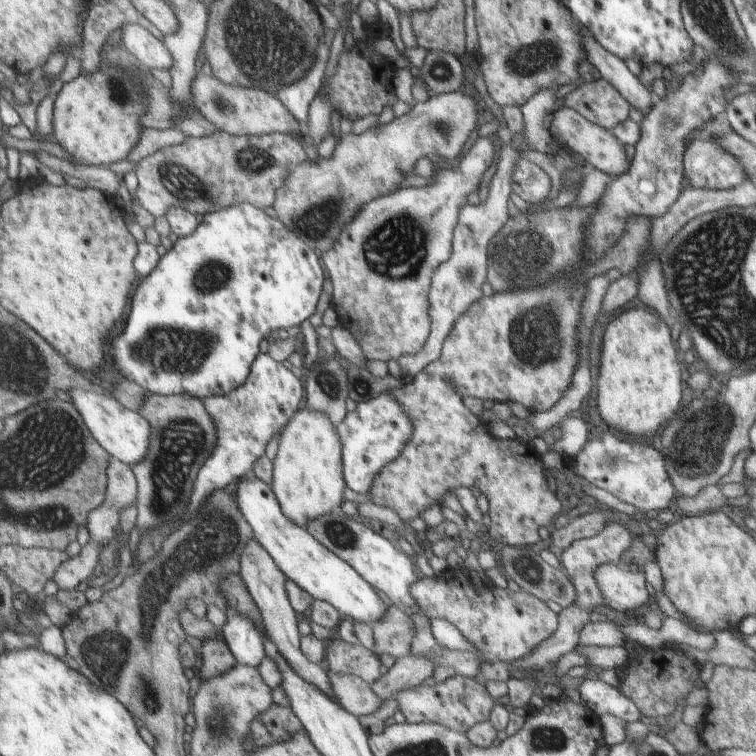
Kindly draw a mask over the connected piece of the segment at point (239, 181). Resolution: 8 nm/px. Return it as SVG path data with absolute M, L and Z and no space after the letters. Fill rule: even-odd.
M216 129L209 136L186 137L180 144L163 147L152 155L134 164L132 170L137 178L136 197L141 206L154 218L161 216L170 207L179 205L191 214L213 213L220 208L237 203L249 203L263 210L273 206L275 194L286 182L286 168L305 163L307 154L303 152L296 136L283 133L268 135L230 135Z

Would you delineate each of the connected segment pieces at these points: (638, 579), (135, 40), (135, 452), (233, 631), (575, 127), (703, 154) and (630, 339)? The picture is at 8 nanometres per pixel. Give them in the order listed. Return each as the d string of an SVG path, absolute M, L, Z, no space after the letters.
M604 563L598 566L592 577L600 589L604 604L617 612L639 608L648 601L641 570L633 573L626 566Z
M123 23L120 27L120 41L124 48L134 56L141 66L148 70L152 68L170 69L171 55L165 45L141 25Z
M73 387L67 392L84 418L85 424L89 427L91 434L109 451L109 454L125 461L132 466L138 463L148 452L148 434L151 433L148 422L134 410L123 406L115 397L106 395L101 391L94 390L93 387L87 389Z
M225 609L226 624L219 630L240 665L257 668L263 660L264 650L261 633L253 623L231 609Z
M560 107L557 110L550 111L548 133L555 141L563 143L570 154L579 156L588 168L596 168L609 175L621 175L628 167L627 158L623 151L623 144L604 127L597 123L589 122L584 116L577 111L567 107Z
M696 139L685 148L683 172L692 189L720 191L746 180L741 165L710 140Z
M635 303L606 324L601 338L597 376L597 412L609 430L640 439L653 436L661 422L669 420L681 402L681 372L671 346L667 325L653 312Z

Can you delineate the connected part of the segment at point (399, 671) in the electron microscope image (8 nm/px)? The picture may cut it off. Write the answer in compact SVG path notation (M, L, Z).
M405 655L396 658L387 672L371 683L370 687L380 702L385 702L387 698L393 697L399 691L429 682L434 668L425 657Z

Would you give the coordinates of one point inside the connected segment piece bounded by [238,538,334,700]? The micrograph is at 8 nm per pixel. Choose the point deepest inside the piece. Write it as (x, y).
(265, 582)

